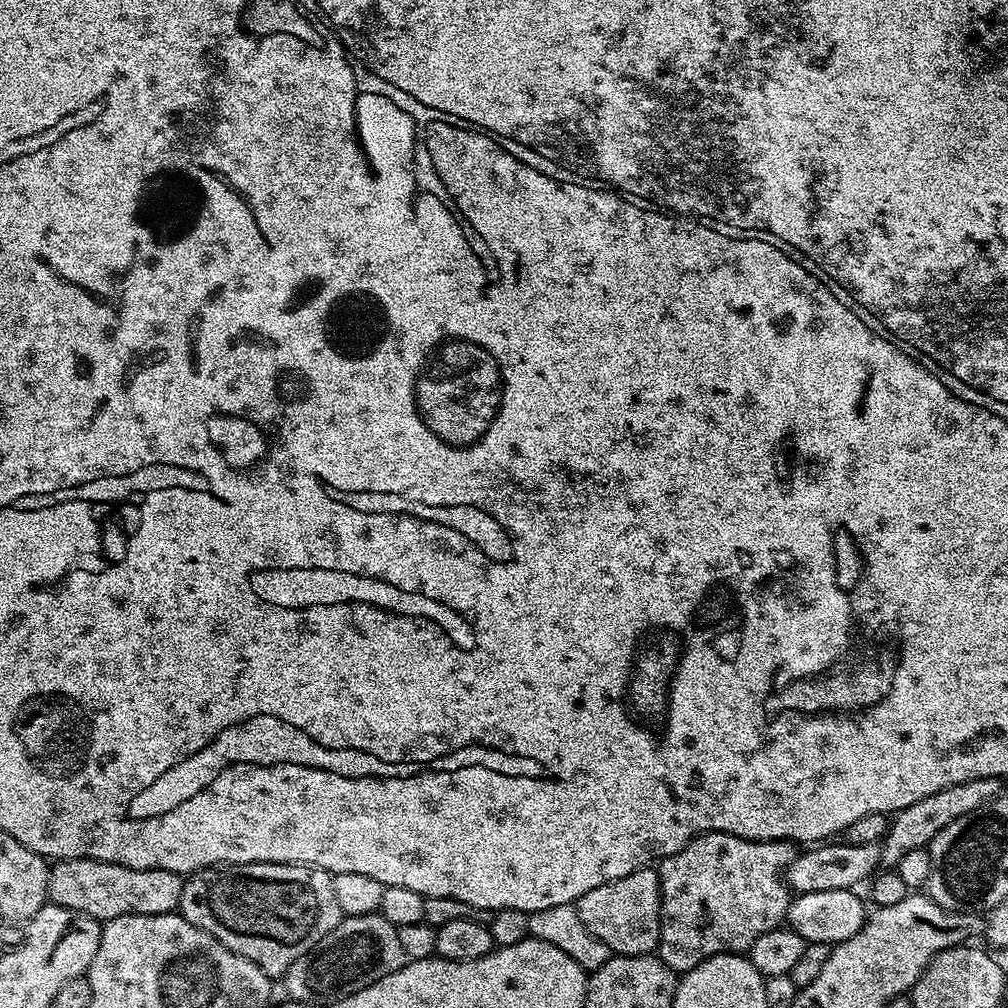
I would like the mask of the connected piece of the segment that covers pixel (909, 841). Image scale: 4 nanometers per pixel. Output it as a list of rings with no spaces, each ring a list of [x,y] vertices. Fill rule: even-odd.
[[[978,778],[965,784],[955,784],[946,790],[938,790],[938,794],[930,794],[930,798],[922,798],[922,802],[914,802],[914,806],[906,806],[901,812],[891,817],[888,833],[884,835],[880,850],[880,862],[885,869],[892,870],[909,850],[928,848],[935,836],[950,822],[963,816],[971,816],[983,804],[989,804],[1002,791],[1001,781],[997,778]]]

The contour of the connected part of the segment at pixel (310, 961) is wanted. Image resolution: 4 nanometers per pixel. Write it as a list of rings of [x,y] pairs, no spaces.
[[[382,915],[344,916],[340,925],[322,942],[318,942],[302,958],[298,958],[282,977],[284,988],[292,1000],[300,1004],[324,1004],[346,998],[382,978],[394,974],[406,963],[402,942],[398,942],[395,926]]]

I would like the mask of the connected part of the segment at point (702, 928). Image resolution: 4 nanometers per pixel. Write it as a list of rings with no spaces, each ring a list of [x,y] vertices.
[[[706,832],[694,837],[682,850],[663,857],[658,864],[660,959],[669,964],[673,972],[683,974],[711,956],[747,953],[758,934],[781,927],[790,903],[786,873],[797,854],[797,845],[786,840],[747,840],[729,832]]]

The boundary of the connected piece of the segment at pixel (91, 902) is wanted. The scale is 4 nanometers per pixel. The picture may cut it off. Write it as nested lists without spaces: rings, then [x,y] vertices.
[[[57,860],[48,869],[48,900],[101,922],[123,916],[166,916],[179,909],[184,882],[181,873],[161,868],[138,870],[101,860]]]

